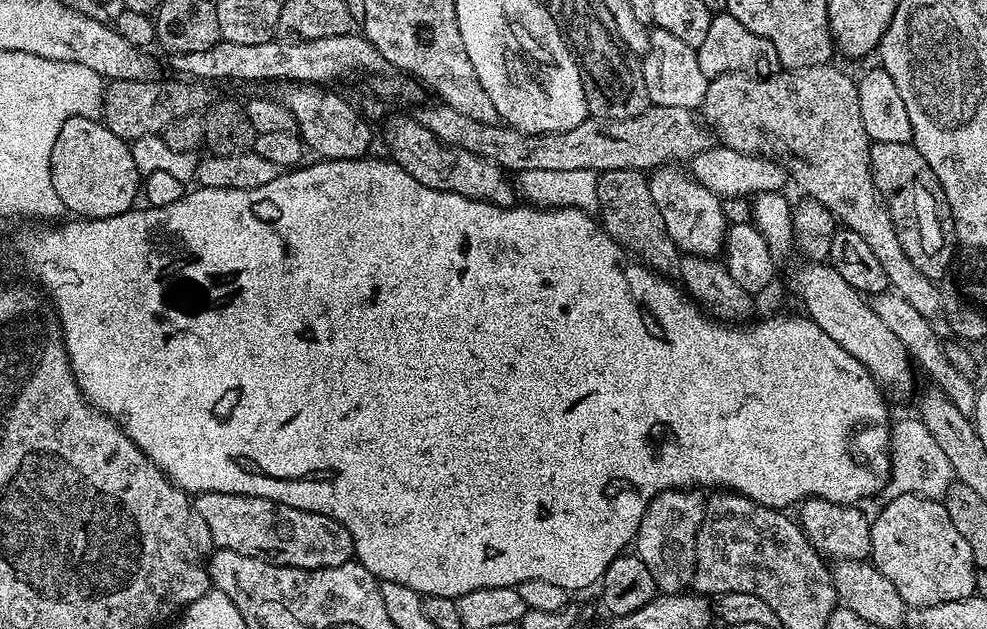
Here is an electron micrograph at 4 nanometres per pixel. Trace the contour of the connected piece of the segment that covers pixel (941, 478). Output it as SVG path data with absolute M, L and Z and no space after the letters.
M919 418L900 420L890 428L890 471L888 485L884 487L882 496L885 501L898 498L902 494L925 496L931 500L943 501L948 487L954 483L952 467L946 454L934 442L930 430Z

